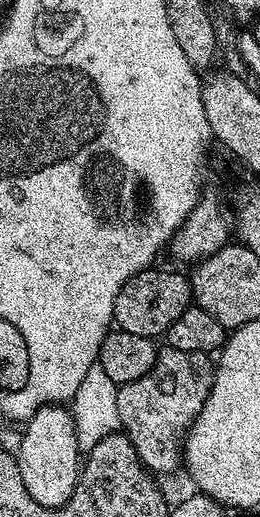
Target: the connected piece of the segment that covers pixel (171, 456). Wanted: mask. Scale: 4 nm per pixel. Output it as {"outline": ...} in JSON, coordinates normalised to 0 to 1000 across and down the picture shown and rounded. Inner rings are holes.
{"outline":[[[646,665],[612,675],[592,708],[538,735],[496,739],[454,749],[450,787],[465,830],[500,847],[523,867],[538,890],[565,909],[596,919],[654,917],[708,894],[708,849],[731,824],[762,810],[777,783],[800,774],[808,752],[823,741],[831,700],[812,687],[769,681],[692,681],[692,673],[662,673]]]}

